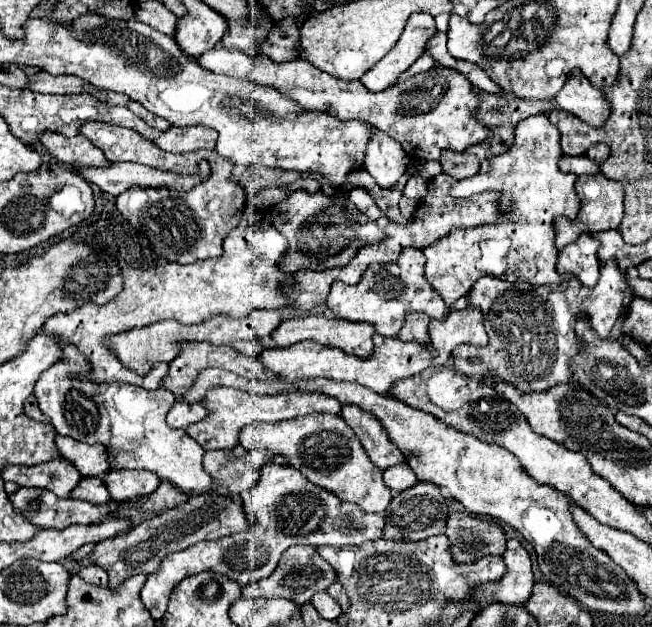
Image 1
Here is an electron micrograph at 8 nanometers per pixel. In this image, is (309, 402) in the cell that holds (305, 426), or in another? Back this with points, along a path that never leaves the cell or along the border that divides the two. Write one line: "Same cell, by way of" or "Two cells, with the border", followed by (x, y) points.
Two cells, with the border (240, 444), (239, 437), (241, 431), (247, 425), (256, 422), (278, 423), (315, 413), (341, 414)

